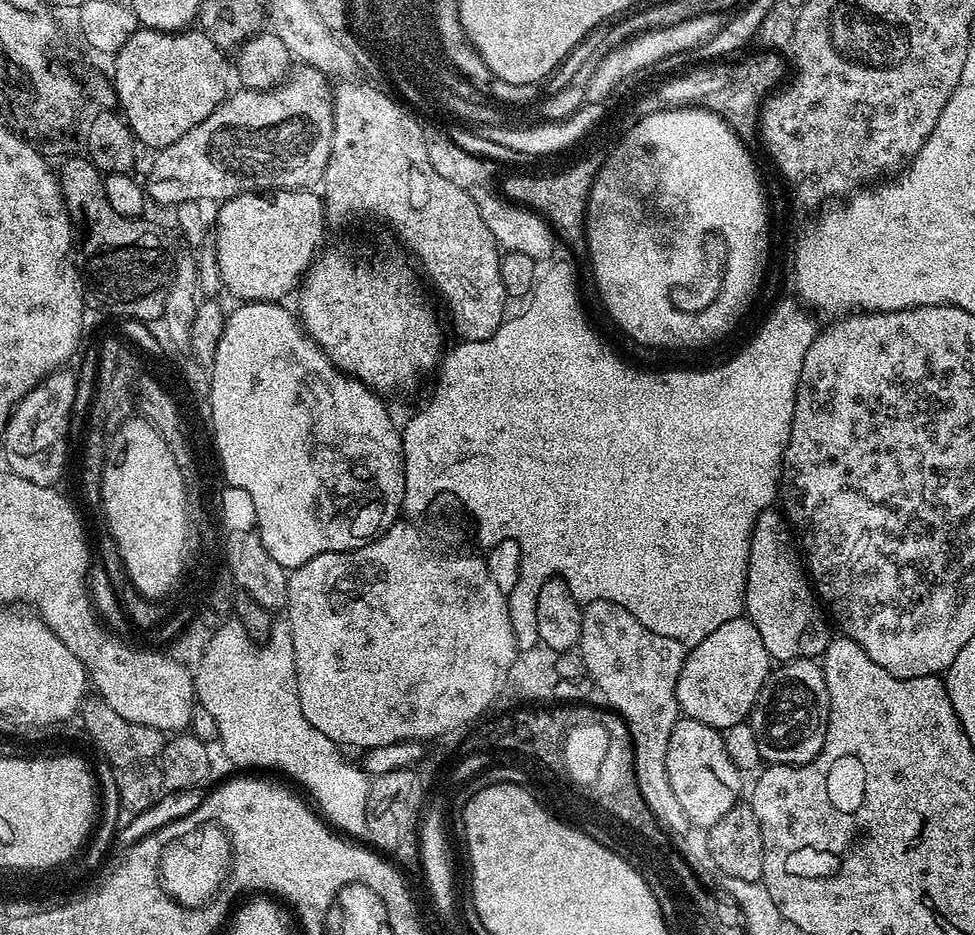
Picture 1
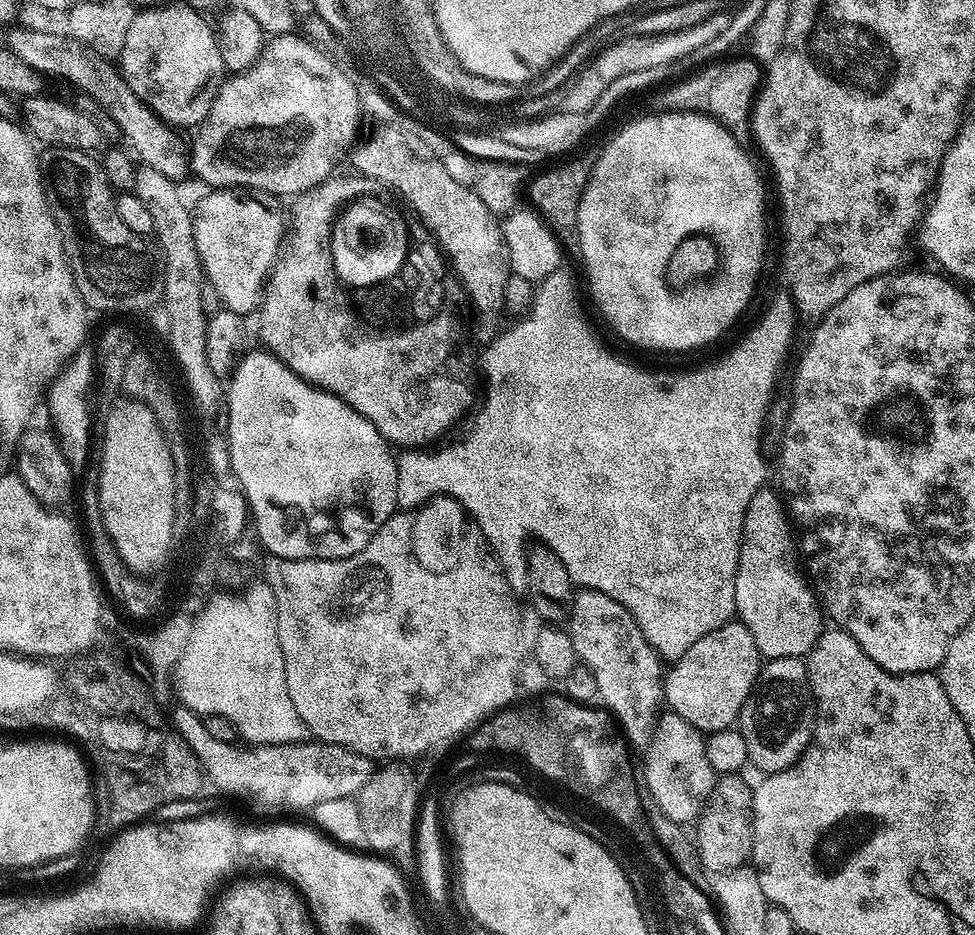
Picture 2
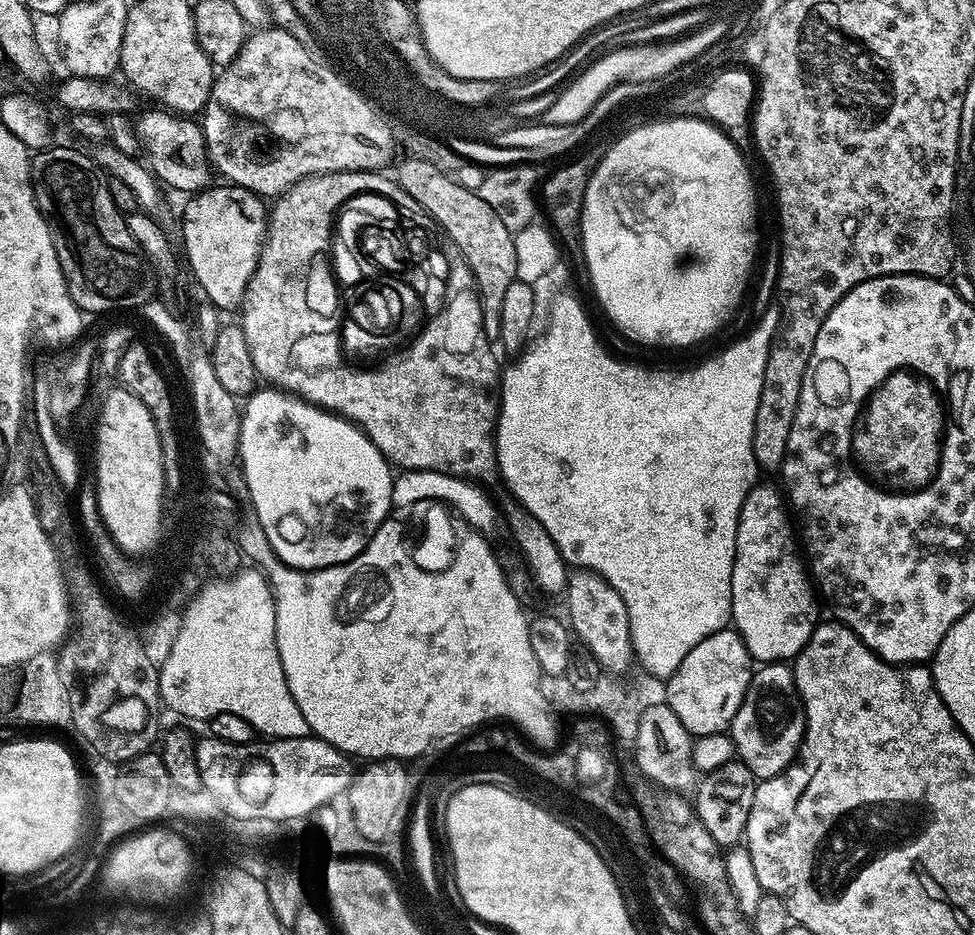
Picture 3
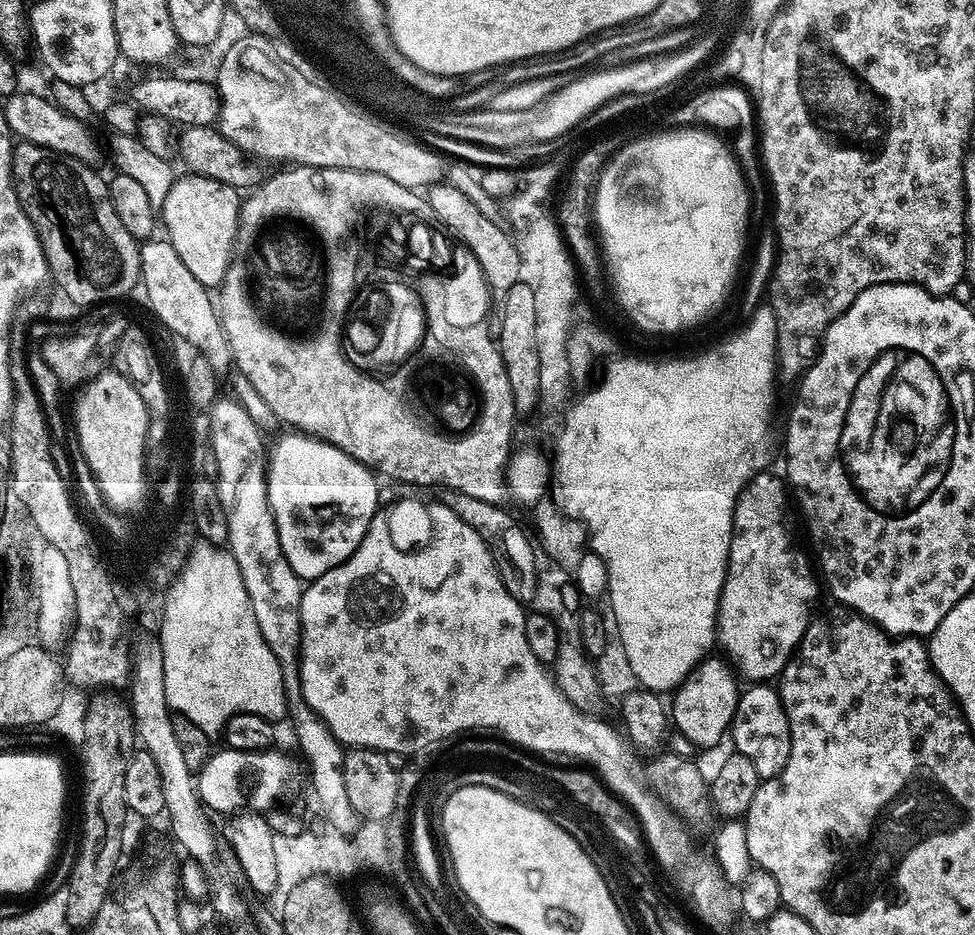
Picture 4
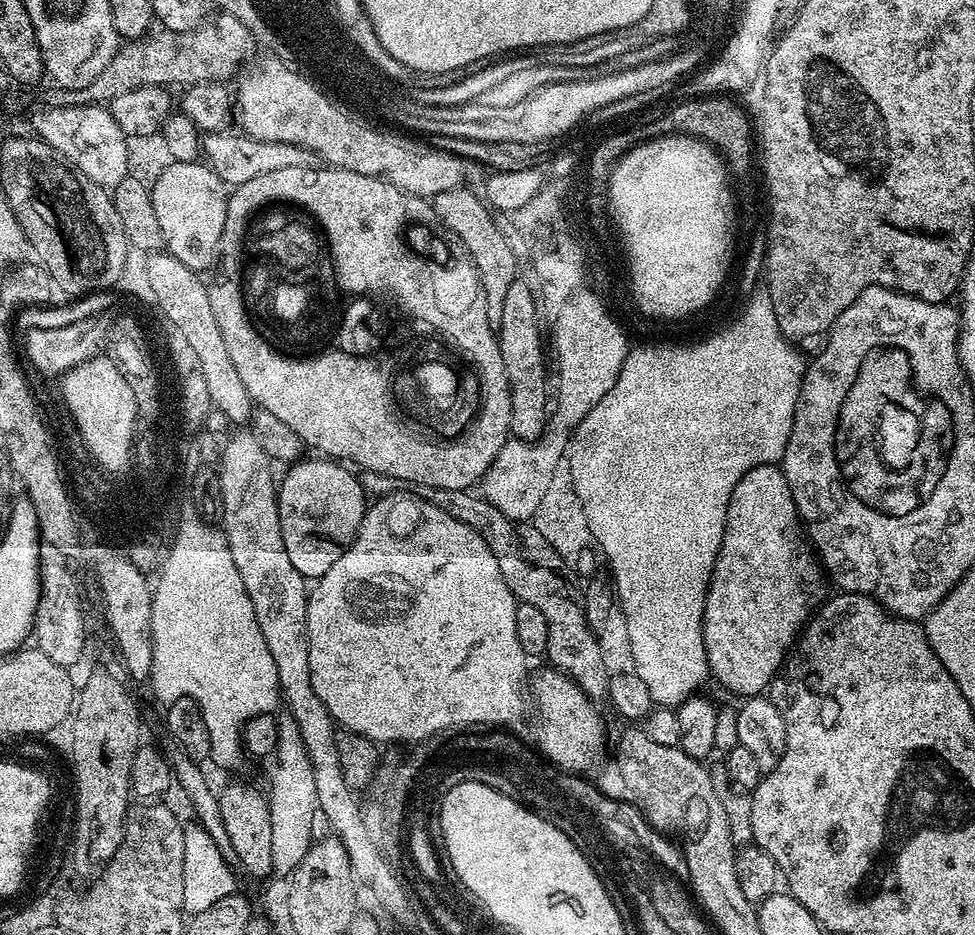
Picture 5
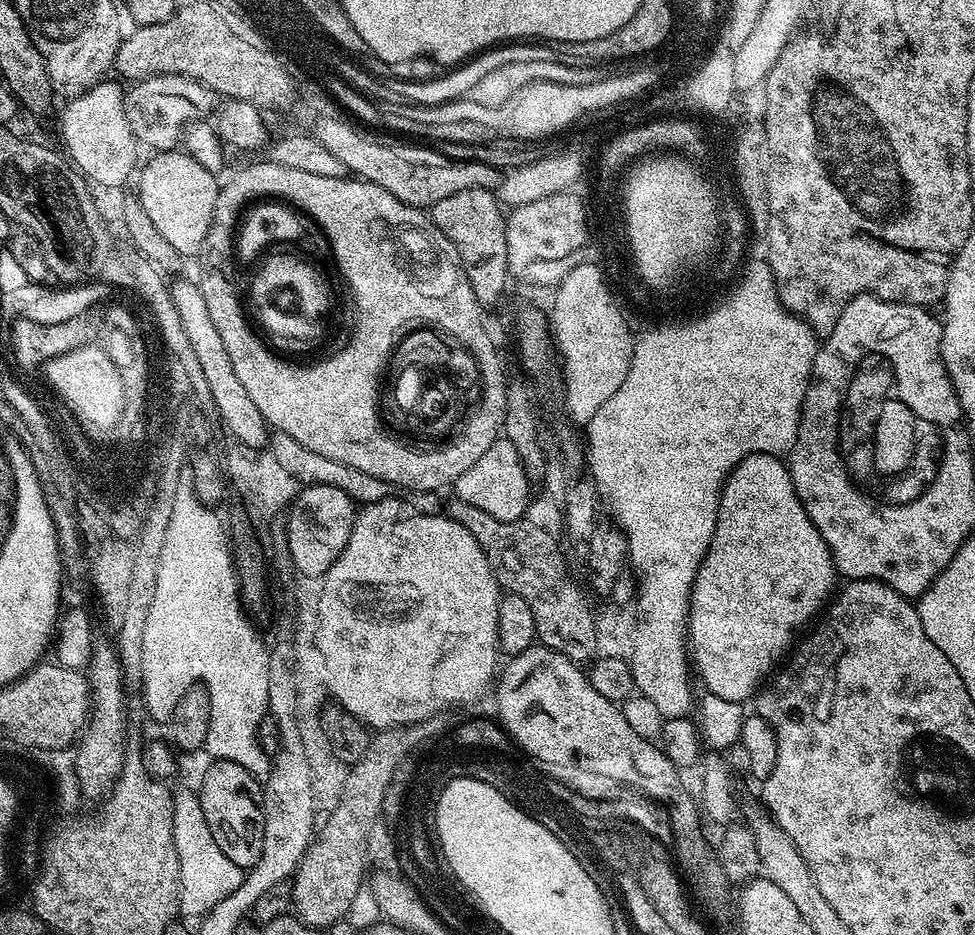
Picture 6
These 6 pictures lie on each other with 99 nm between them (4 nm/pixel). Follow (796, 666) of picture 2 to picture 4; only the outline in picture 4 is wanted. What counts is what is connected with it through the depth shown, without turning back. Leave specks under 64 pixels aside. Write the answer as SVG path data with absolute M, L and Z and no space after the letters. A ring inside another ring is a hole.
M756 682L745 687L734 710L730 741L732 748L750 758L754 770L758 770L761 781L775 780L790 758L790 722L780 701L779 691L771 683Z

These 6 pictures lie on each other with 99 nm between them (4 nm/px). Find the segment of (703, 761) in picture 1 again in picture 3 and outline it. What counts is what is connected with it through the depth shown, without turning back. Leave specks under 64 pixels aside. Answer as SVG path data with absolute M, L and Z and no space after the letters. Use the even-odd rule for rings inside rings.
M666 702L660 704L645 703L639 710L637 744L634 749L636 764L642 775L655 785L669 791L687 793L697 781L697 773L692 762L692 744L694 737L678 722L678 714L670 710Z

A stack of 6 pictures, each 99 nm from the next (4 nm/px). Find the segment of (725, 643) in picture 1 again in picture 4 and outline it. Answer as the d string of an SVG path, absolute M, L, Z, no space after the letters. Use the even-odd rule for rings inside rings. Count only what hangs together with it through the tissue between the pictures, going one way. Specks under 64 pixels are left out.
M705 658L701 660L692 669L687 678L681 682L680 687L675 689L674 695L671 697L673 700L670 700L670 720L674 725L675 731L681 732L686 738L690 738L690 742L702 750L714 747L723 736L725 739L729 735L732 719L734 718L734 710L738 706L742 691L741 685L736 685L738 676L734 671L733 665L724 658L719 658L720 660L712 659Z

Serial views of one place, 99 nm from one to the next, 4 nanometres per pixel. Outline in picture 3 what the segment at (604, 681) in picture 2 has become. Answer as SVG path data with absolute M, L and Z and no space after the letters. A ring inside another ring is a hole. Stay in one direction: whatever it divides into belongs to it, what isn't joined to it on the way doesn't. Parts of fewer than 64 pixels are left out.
M576 568L568 573L568 587L564 589L562 599L568 607L566 620L575 639L593 652L600 665L623 665L625 658L633 657L632 639L628 633L628 608L622 602L618 590L610 586L610 582L589 568Z

